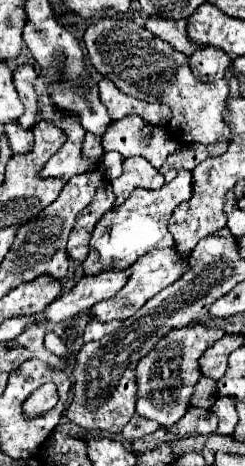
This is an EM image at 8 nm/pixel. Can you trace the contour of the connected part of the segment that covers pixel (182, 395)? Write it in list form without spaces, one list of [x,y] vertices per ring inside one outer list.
[[[190,322],[184,328],[172,328],[140,362],[136,368],[138,402],[136,412],[144,418],[158,422],[158,410],[164,410],[164,426],[176,424],[188,410],[188,400],[200,378],[198,360],[208,346],[220,340],[226,332],[218,328],[206,328],[204,324]]]

